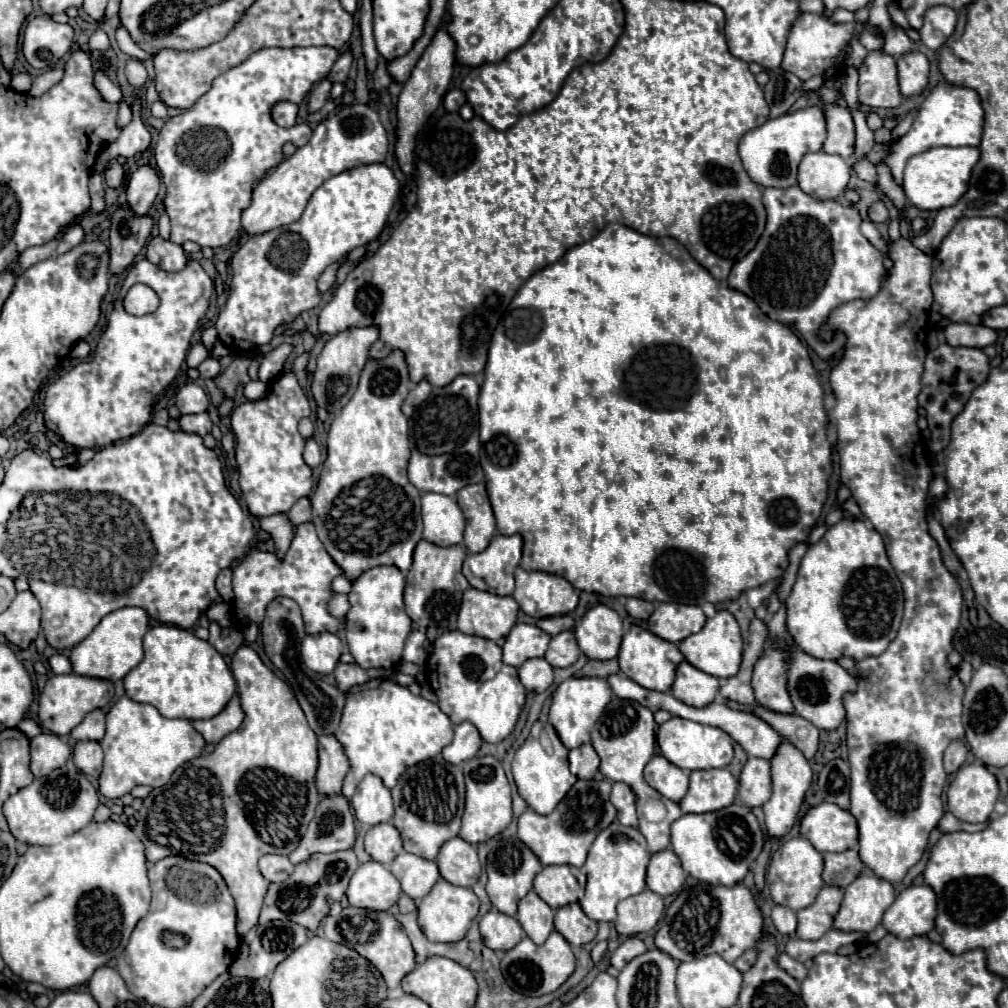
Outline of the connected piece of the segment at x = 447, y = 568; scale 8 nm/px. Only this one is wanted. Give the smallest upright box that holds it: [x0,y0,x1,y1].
[404,540,470,630]

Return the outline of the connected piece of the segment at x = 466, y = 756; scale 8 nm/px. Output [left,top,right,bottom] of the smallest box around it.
[442,722,482,764]

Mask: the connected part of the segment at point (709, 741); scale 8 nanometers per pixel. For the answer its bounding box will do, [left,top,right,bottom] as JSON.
[656,718,734,770]

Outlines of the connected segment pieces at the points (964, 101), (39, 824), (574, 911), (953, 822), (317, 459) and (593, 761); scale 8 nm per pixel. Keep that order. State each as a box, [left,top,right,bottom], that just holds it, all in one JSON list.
[[886,82,984,184],[4,762,100,846],[554,902,596,946],[938,812,986,832],[304,438,322,468],[570,744,600,780]]

